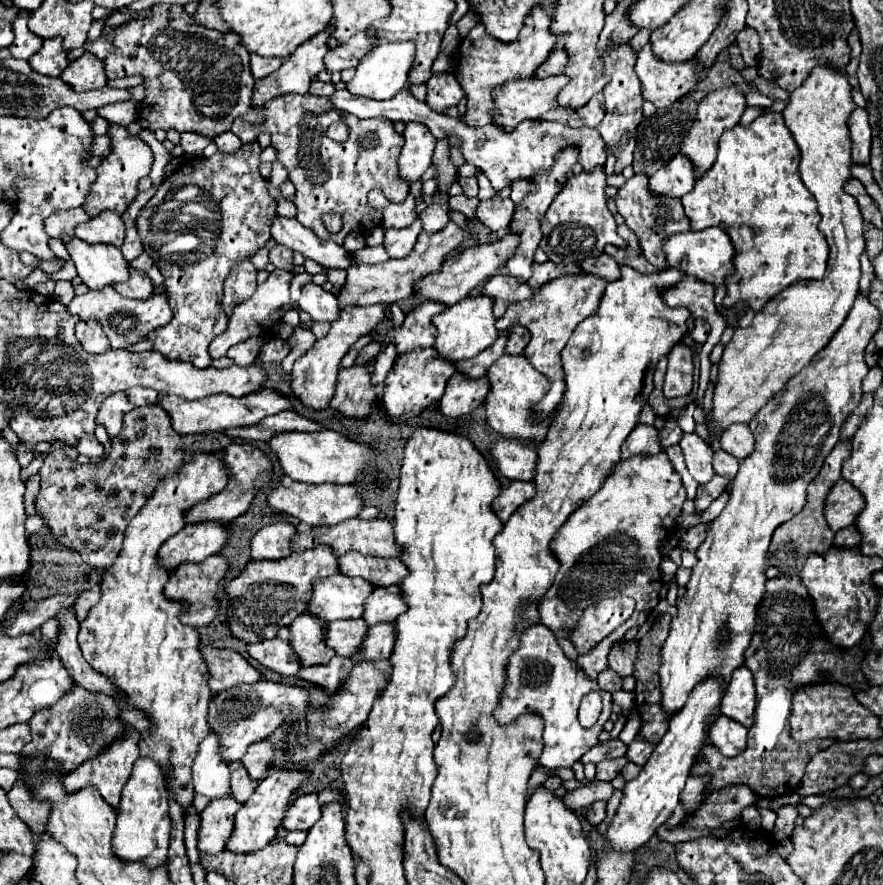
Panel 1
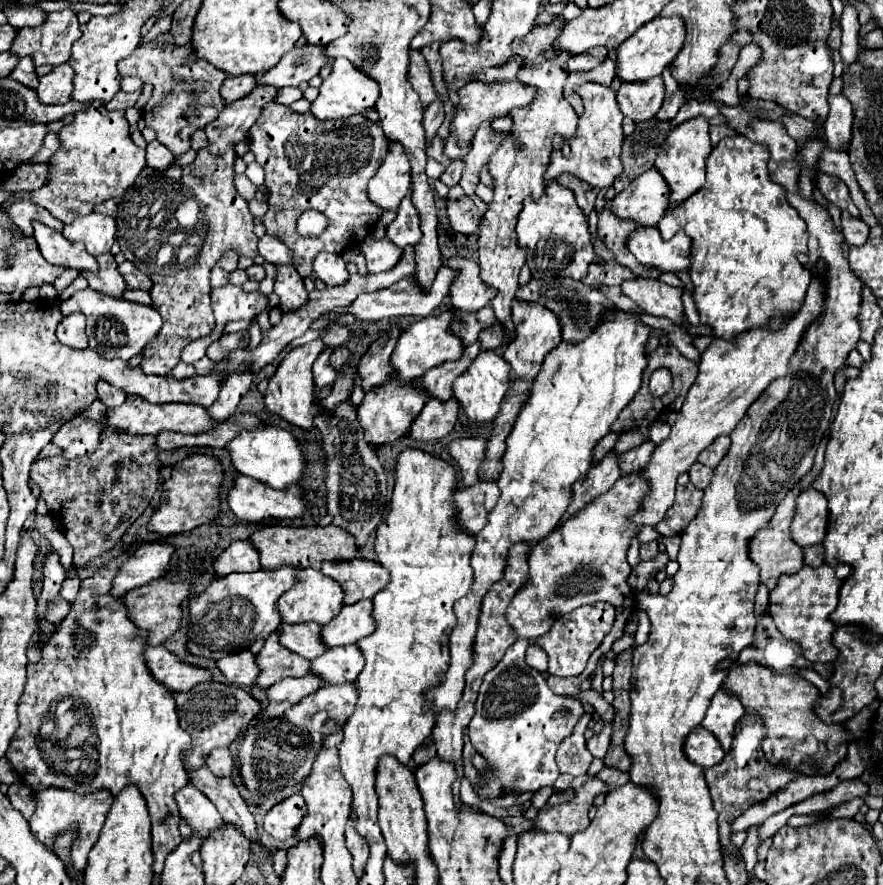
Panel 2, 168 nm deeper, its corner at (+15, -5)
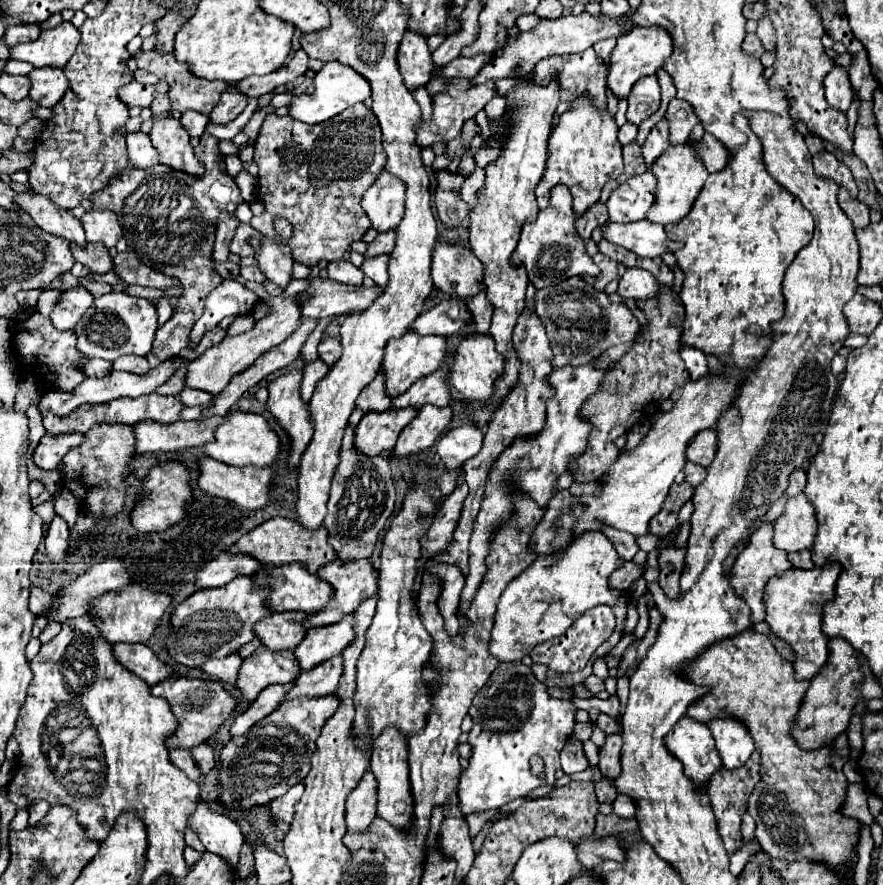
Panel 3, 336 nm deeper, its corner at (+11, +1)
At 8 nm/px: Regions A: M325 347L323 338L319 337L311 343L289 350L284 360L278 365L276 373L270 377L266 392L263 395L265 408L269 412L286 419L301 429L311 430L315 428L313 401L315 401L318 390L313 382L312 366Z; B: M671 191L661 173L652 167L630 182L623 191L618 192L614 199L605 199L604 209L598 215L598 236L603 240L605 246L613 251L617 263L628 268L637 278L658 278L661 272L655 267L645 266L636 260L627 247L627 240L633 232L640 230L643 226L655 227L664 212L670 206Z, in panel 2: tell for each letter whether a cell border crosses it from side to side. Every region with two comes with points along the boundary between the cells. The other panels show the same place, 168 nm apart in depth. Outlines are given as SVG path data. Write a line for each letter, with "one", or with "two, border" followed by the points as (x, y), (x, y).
A: one
B: two, border (613, 200), (611, 202), (611, 210), (615, 214), (620, 217), (629, 217), (642, 226)

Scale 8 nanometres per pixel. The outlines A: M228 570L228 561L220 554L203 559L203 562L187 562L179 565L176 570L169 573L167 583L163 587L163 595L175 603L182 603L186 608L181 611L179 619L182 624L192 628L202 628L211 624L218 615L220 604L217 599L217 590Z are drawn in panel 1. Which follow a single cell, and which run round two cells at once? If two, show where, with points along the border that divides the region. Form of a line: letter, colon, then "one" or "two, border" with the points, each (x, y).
A: one

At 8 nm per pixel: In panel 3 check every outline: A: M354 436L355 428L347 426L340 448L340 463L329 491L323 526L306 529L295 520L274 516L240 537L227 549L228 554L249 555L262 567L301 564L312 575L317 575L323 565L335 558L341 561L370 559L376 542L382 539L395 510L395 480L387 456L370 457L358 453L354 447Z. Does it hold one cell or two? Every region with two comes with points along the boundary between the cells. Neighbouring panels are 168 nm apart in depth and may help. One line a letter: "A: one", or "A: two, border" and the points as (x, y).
A: two, border (323, 525), (327, 532), (327, 542), (336, 557)

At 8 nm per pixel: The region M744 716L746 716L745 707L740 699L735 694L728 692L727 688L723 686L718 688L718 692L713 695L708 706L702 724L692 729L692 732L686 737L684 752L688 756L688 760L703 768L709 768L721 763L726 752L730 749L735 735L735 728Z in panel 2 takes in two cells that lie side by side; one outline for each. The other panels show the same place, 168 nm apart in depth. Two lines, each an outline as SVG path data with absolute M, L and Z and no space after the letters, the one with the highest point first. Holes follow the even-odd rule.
M722 686L712 697L702 720L702 727L712 732L724 752L727 752L732 744L735 728L744 716L746 716L745 707L740 699Z
M702 724L692 729L692 732L686 737L684 752L688 760L703 768L721 763L726 755L718 740L715 739L715 735L702 727Z

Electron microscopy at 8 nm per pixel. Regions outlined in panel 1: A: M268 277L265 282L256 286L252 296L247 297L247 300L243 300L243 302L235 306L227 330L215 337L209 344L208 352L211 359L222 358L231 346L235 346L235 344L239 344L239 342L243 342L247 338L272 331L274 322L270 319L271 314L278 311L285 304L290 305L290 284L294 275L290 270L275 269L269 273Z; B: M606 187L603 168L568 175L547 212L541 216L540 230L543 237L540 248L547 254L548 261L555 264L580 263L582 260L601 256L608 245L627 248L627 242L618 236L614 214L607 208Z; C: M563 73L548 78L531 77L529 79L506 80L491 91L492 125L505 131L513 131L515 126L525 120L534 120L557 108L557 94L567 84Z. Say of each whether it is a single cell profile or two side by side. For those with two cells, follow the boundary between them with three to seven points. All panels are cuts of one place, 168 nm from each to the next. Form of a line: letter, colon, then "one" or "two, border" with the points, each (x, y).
A: one
B: one
C: one

